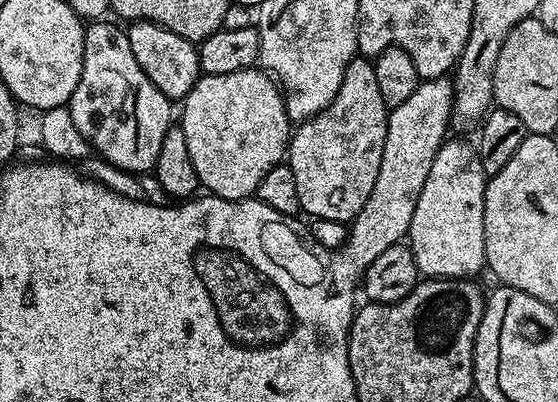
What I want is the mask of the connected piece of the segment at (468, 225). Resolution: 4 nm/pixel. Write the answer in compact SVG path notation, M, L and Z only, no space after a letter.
M444 140L443 146L437 151L437 159L433 159L433 167L429 167L429 179L425 179L425 187L421 187L421 195L417 199L417 211L413 211L413 223L409 223L409 246L412 251L413 259L416 260L416 267L424 278L432 277L466 277L475 275L480 268L484 268L487 256L485 255L485 187L489 180L488 174L483 172L481 167L481 159L479 158L479 150L474 144L471 145L467 141L451 141Z

